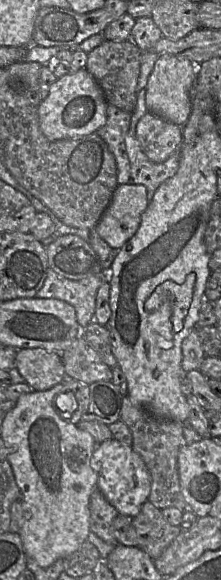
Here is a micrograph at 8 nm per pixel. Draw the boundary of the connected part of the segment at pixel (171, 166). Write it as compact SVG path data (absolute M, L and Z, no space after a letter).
M142 89L136 93L136 104L131 114L131 124L125 136L125 148L130 163L130 183L146 187L149 203L157 188L177 172L179 151L174 152L162 163L154 163L147 158L136 137L136 125L147 111L145 89Z

